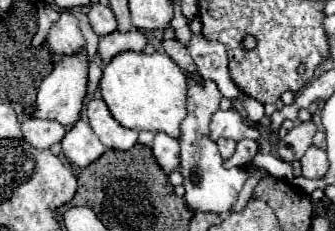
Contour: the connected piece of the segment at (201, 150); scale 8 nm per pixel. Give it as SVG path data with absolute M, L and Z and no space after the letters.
M187 74L189 78L189 98L187 98L187 118L181 122L181 174L185 178L185 204L189 210L201 210L201 212L215 212L215 214L225 214L233 208L237 202L237 196L249 176L247 168L223 168L223 158L217 150L217 144L209 140L209 120L211 114L219 108L221 94L217 90L217 84L211 80L205 80L203 86L197 84L195 76Z

